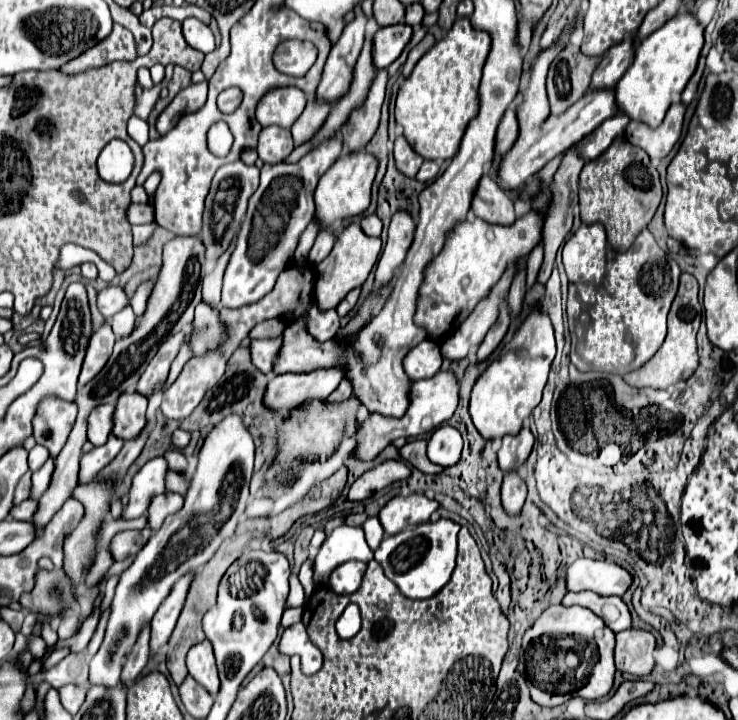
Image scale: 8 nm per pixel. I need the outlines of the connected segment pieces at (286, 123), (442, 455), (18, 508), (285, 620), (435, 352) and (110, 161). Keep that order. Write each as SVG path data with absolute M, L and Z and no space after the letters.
M298 87L270 89L256 105L256 121L262 127L278 125L290 129L306 107L306 95Z
M440 425L428 441L428 457L432 459L432 463L442 467L456 465L460 461L460 453L462 453L460 431L450 425Z
M26 499L22 501L20 505L14 505L10 509L10 519L16 519L16 521L30 521L30 515L34 515L34 507L38 505L38 501L32 501L32 499Z
M302 607L285 609L281 618L281 626L283 628L288 628L290 625L297 623L298 621L301 621L303 611L304 608Z
M430 339L414 347L414 351L410 351L410 355L406 355L404 359L404 369L412 381L436 375L440 371L440 365L442 365L440 345Z
M112 139L98 157L98 173L108 183L122 183L130 177L134 169L134 155L130 147L120 141Z

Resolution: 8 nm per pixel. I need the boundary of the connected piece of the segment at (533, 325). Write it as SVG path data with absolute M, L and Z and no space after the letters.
M532 309L528 319L516 331L510 345L498 355L496 361L482 373L476 381L470 397L470 417L478 429L478 433L486 441L502 439L504 435L518 435L524 425L524 419L530 417L534 407L540 403L542 389L548 379L550 363L556 355L554 329L544 315L544 311Z

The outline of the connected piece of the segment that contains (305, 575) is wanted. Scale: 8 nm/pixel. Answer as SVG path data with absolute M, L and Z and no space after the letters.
M306 559L302 569L300 569L300 583L304 585L304 591L306 591L306 597L312 595L312 591L316 589L314 585L314 561L312 559Z

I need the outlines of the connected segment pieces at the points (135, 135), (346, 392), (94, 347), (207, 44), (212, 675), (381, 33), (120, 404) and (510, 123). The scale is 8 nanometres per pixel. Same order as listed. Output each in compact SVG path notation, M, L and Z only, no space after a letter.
M132 115L132 119L128 121L128 135L138 143L144 145L148 141L148 123L136 115Z
M345 378L340 382L339 387L326 398L326 401L329 403L343 403L344 401L347 401L351 395L351 382Z
M106 319L100 325L100 329L96 329L90 335L86 357L82 363L82 373L80 373L80 387L86 385L94 375L98 375L98 371L106 365L106 361L110 359L110 351L114 347L114 341L116 341L116 337L110 327L110 321Z
M190 17L190 19L186 19L182 23L182 29L184 29L184 37L186 37L190 47L194 47L194 49L198 49L202 53L214 51L216 41L214 41L214 35L212 35L208 25L204 25L202 21Z
M208 639L194 645L188 651L186 665L188 665L188 673L214 697L218 693L218 689L220 689L220 681L218 681L214 653L212 653L212 647L210 647Z
M406 23L394 27L380 27L372 41L372 63L376 69L384 69L394 63L402 49L408 45L412 37L412 27Z
M138 391L122 393L116 401L112 433L120 439L134 439L146 425L146 405L148 399Z
M506 109L498 131L496 131L496 155L504 155L516 141L518 137L518 121L516 121L516 111L514 109Z

